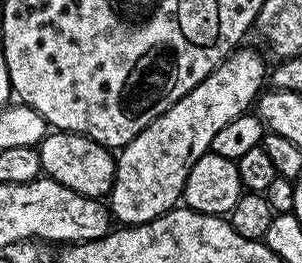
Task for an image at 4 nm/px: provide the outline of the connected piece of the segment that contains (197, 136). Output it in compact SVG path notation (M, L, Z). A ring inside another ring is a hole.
M231 51L200 85L196 85L176 105L151 121L131 143L117 152L114 184L108 196L111 216L119 224L151 223L166 211L173 211L182 199L182 190L192 165L210 151L212 137L236 117L251 110L264 87L268 63L254 51Z

